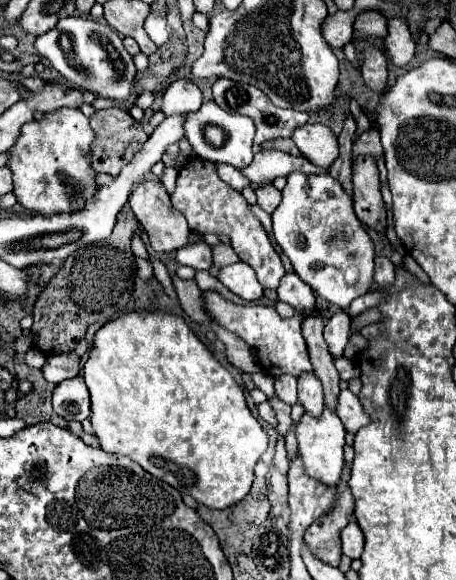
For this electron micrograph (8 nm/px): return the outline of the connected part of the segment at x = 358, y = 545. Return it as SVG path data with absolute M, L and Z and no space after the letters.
M350 522L340 532L340 538L342 538L342 550L344 550L344 554L350 556L352 560L360 558L360 554L364 550L364 534L362 534L360 526L356 522Z

